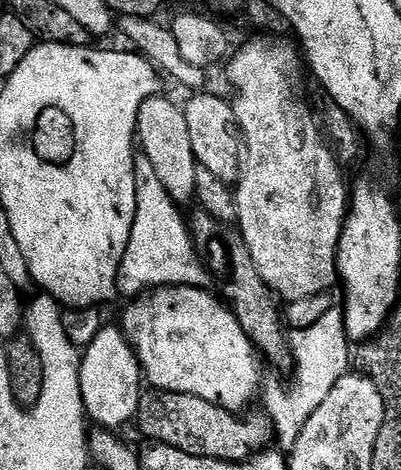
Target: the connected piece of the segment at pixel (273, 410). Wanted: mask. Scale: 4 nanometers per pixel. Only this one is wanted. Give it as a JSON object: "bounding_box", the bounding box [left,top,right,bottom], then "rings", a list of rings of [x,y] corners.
{"bounding_box":[262,305,354,453],"rings":[[[340,305],[329,306],[322,321],[314,321],[310,329],[292,331],[288,335],[288,343],[292,347],[296,384],[293,387],[283,387],[280,383],[265,382],[262,387],[263,410],[272,420],[275,442],[284,453],[291,452],[298,437],[302,437],[302,429],[306,429],[306,421],[310,421],[314,409],[318,409],[318,405],[330,397],[330,389],[334,389],[334,385],[338,385],[338,381],[349,374],[354,359],[354,351],[346,333],[344,309]]]}

